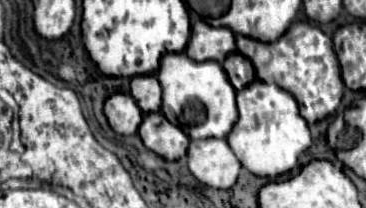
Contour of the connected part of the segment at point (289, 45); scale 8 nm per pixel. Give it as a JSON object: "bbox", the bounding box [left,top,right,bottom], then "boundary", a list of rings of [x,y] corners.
{"bbox":[236,20,344,124],"boundary":[[[296,20],[276,42],[268,44],[238,34],[236,46],[238,52],[244,54],[254,64],[256,76],[262,82],[278,84],[282,90],[290,92],[296,98],[300,106],[300,116],[308,124],[314,124],[334,114],[334,110],[340,106],[344,92],[344,82],[340,78],[340,64],[332,50],[332,38],[326,36],[318,26]]]}

